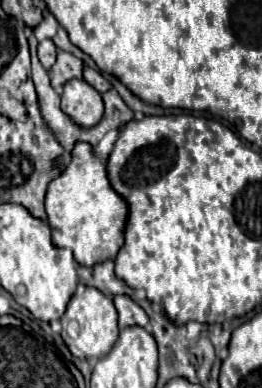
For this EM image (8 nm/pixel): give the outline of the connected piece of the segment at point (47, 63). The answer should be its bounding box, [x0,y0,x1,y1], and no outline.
[39,39,57,69]

